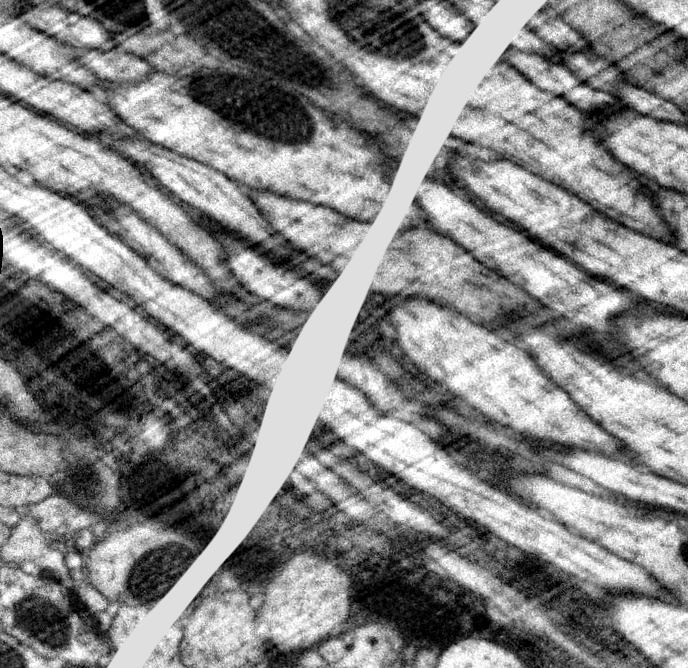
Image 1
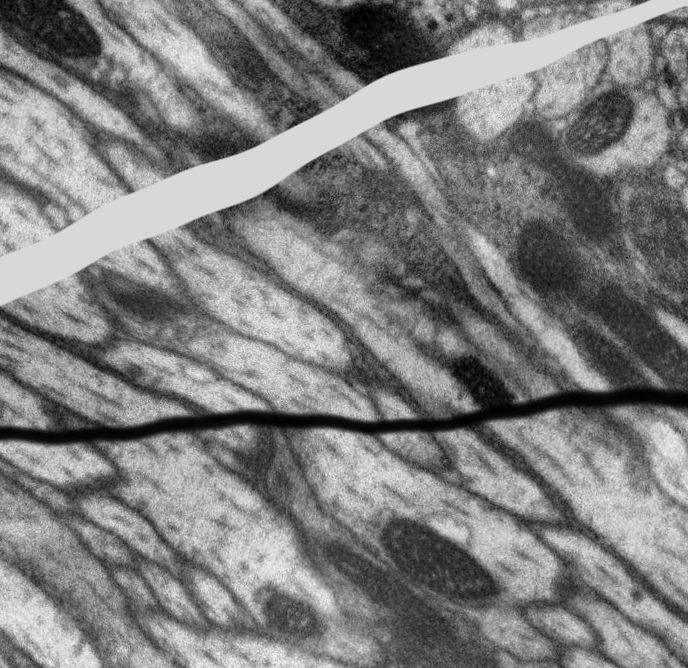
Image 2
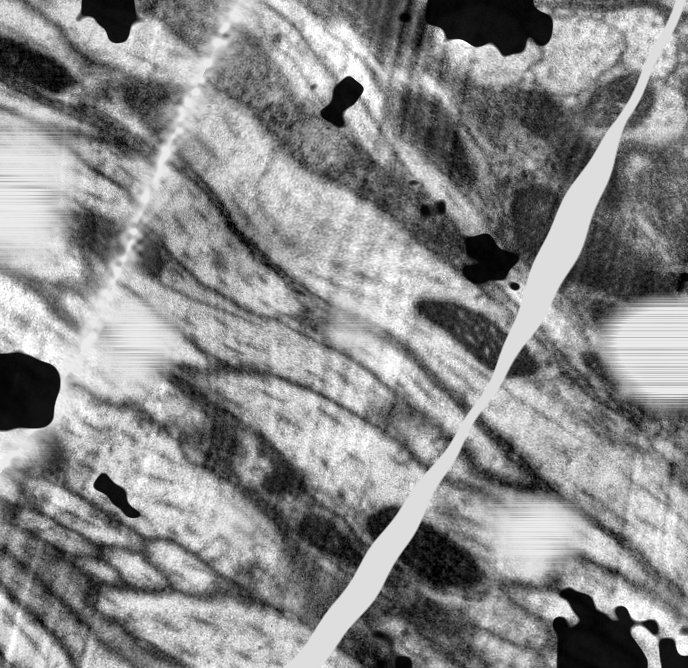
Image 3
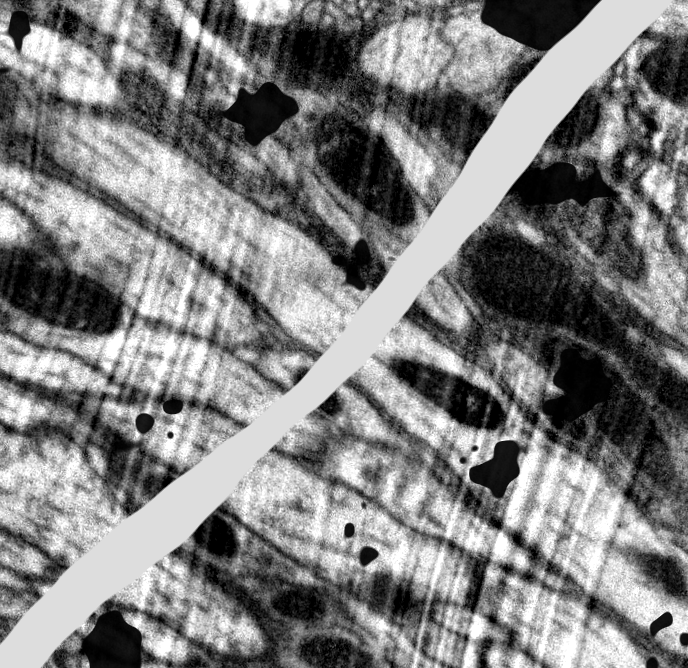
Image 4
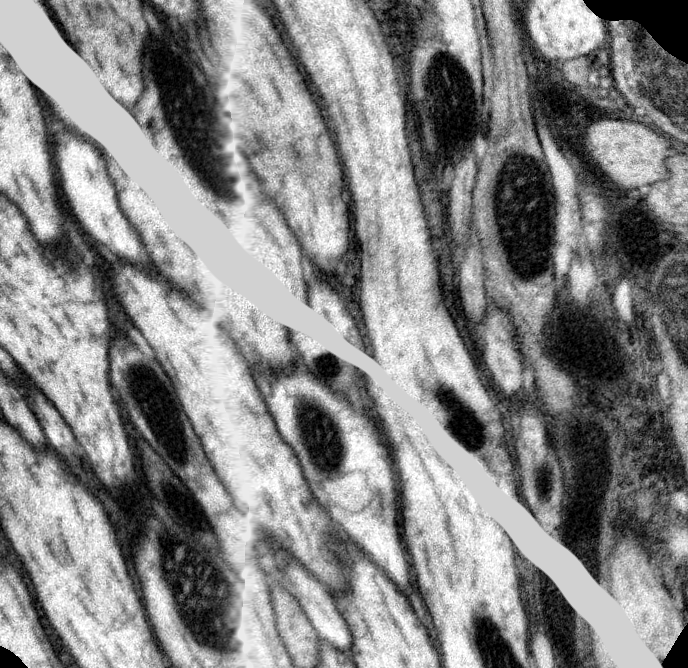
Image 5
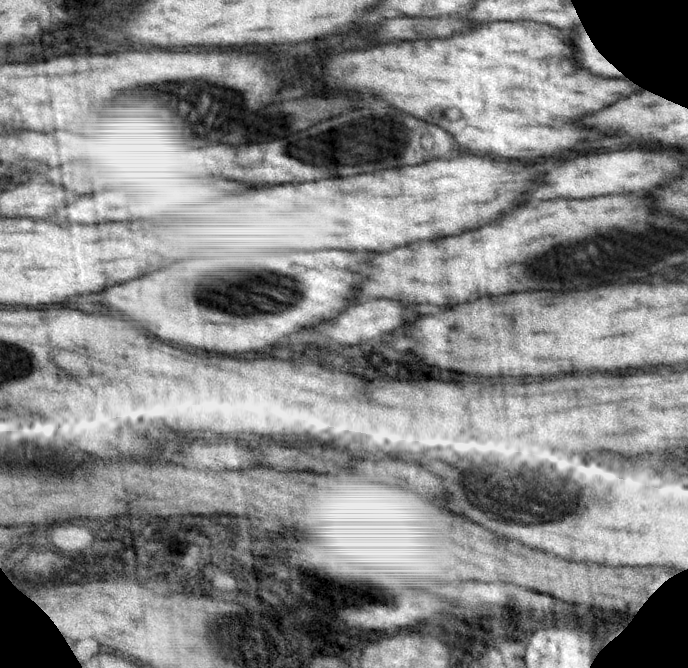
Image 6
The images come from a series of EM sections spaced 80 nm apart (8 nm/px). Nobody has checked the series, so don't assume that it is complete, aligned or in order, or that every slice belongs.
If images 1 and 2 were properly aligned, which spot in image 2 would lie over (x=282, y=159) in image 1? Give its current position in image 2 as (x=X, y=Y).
(x=426, y=511)

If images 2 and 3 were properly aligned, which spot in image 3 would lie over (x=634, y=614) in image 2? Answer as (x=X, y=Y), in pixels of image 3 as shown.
(x=656, y=603)

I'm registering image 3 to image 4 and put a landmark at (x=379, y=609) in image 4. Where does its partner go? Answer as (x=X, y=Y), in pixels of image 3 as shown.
(x=406, y=564)

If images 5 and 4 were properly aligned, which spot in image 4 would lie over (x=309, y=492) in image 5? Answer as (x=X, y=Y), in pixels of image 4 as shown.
(x=381, y=521)

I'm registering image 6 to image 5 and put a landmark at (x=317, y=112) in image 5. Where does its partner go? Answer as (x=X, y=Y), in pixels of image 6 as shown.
(x=534, y=370)

